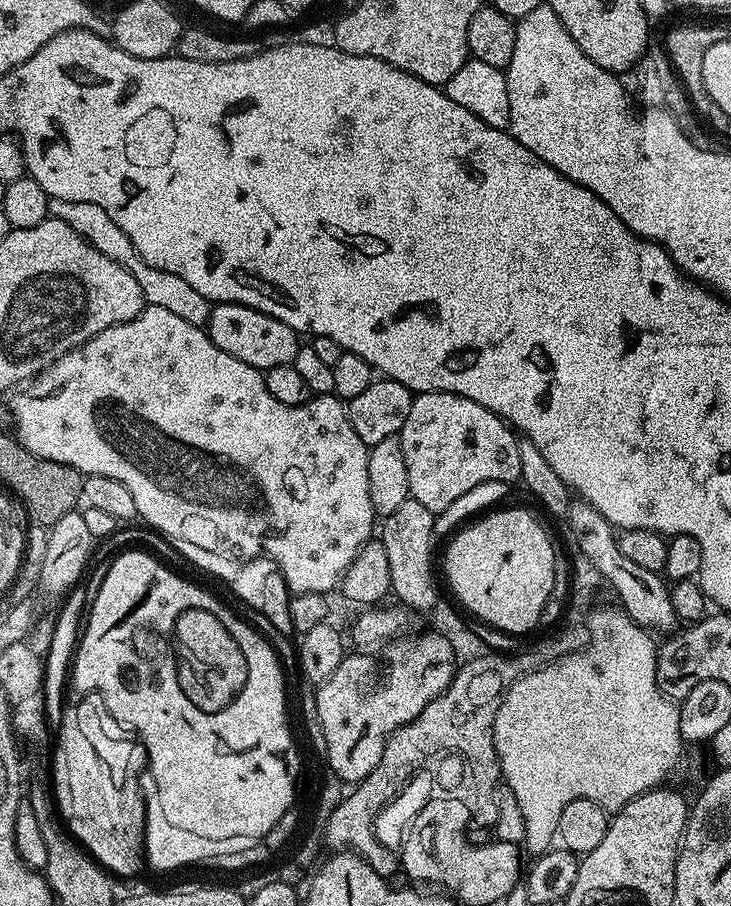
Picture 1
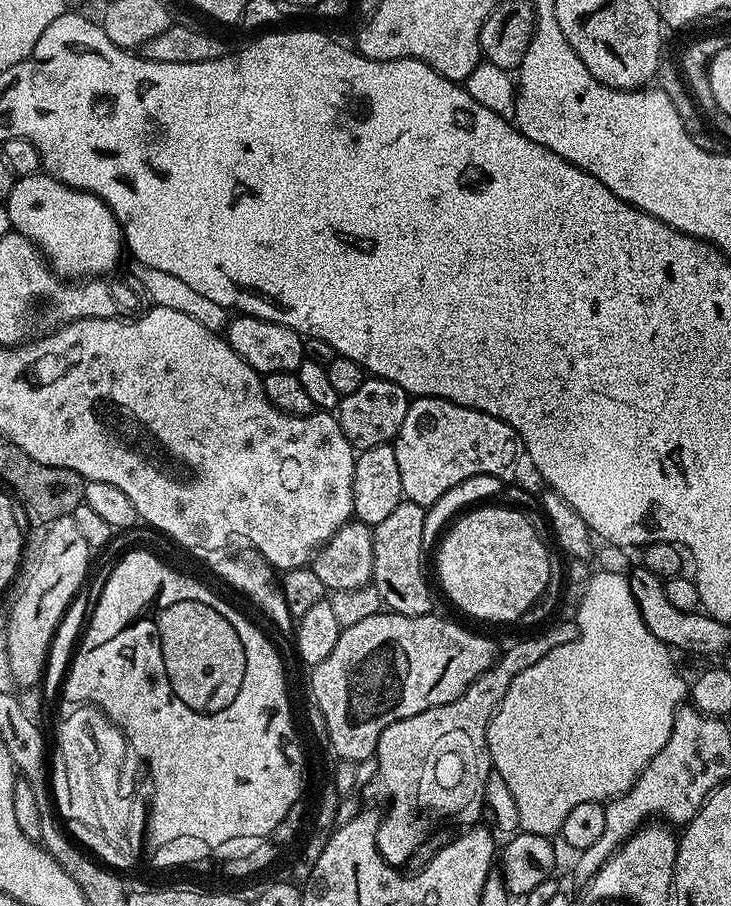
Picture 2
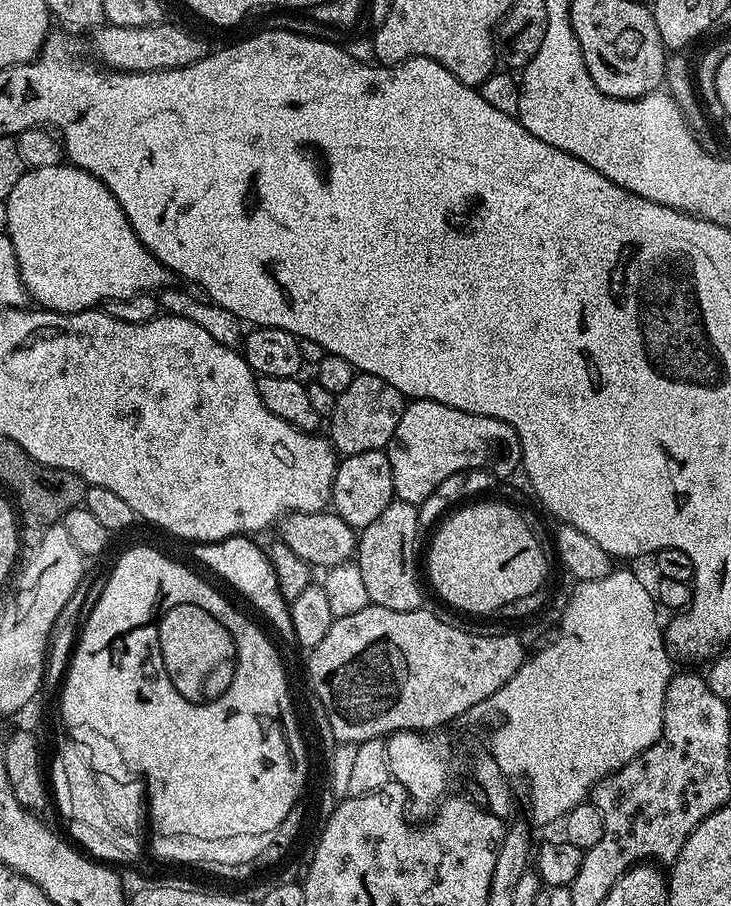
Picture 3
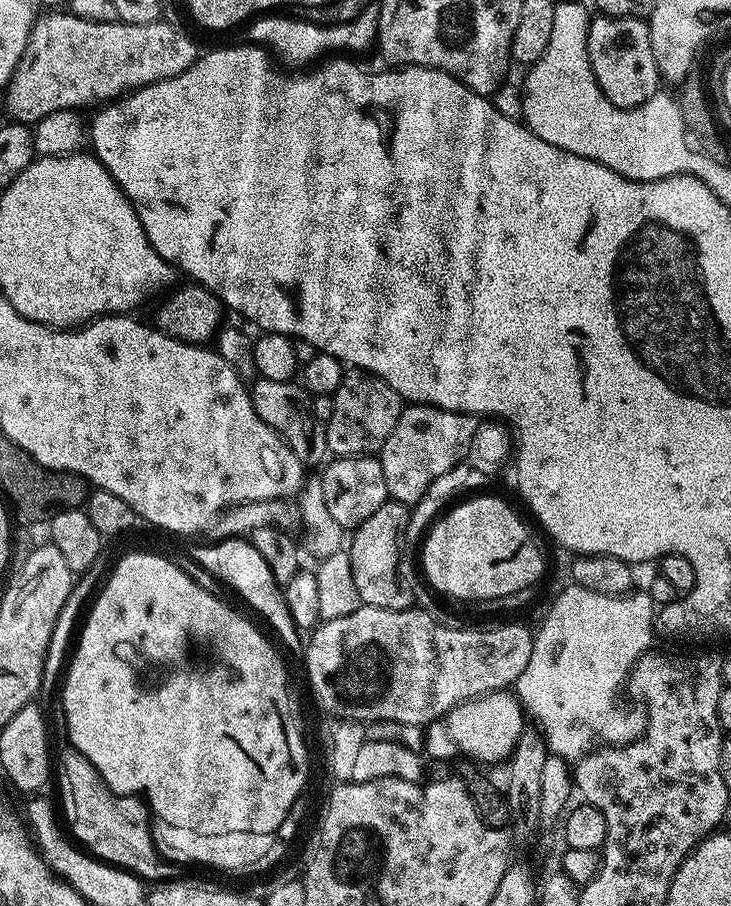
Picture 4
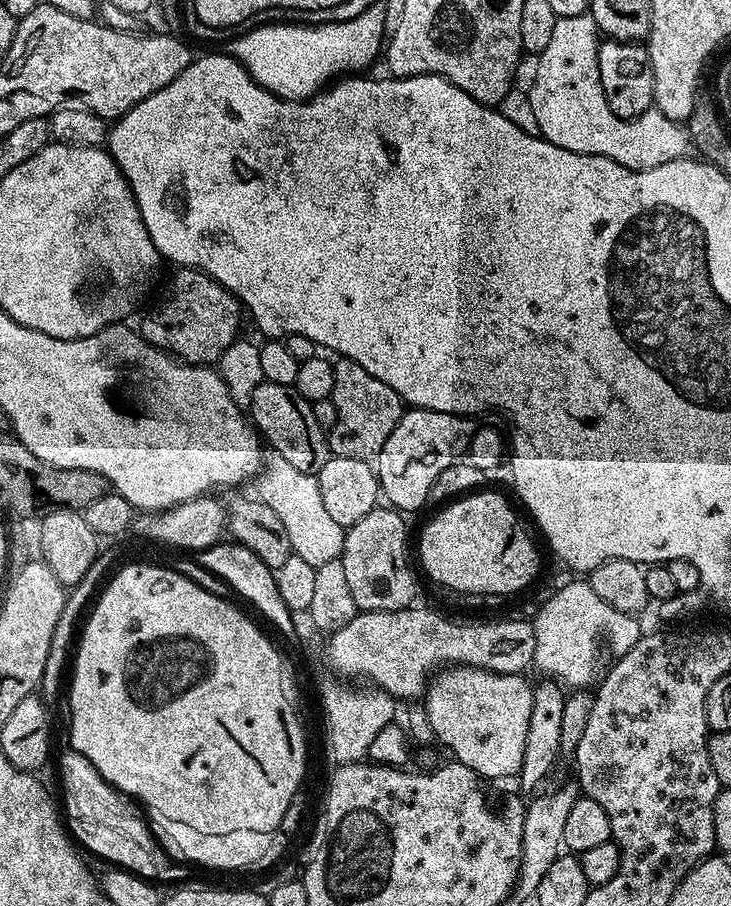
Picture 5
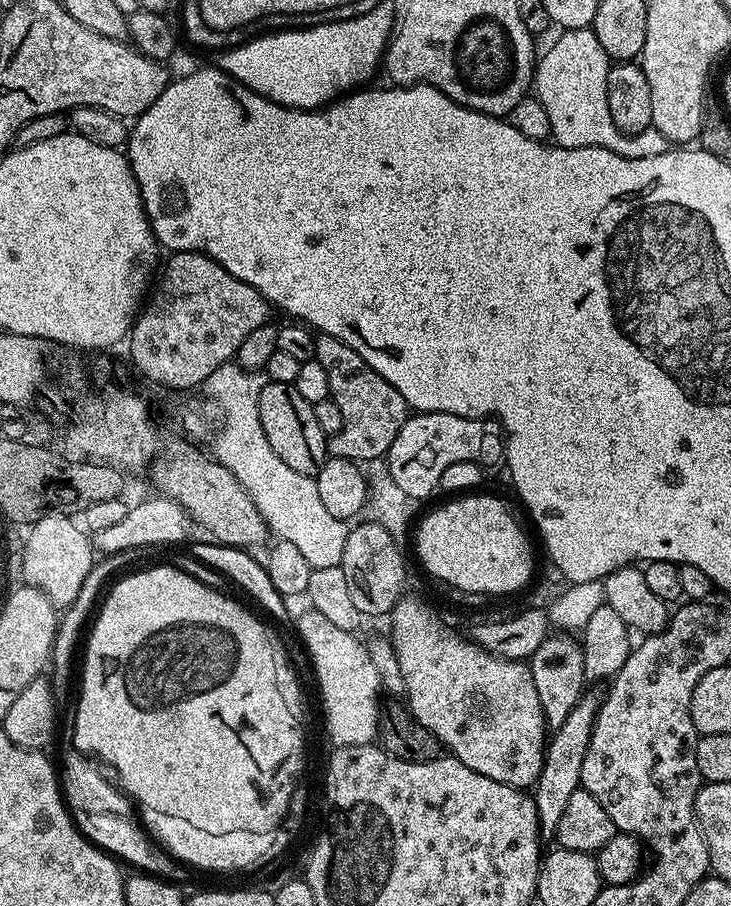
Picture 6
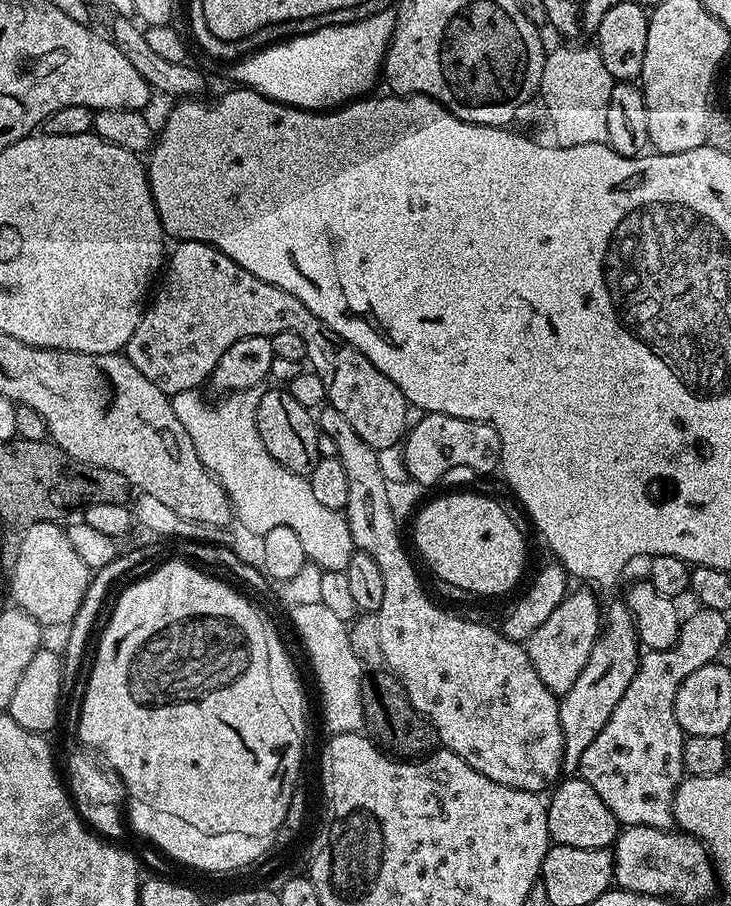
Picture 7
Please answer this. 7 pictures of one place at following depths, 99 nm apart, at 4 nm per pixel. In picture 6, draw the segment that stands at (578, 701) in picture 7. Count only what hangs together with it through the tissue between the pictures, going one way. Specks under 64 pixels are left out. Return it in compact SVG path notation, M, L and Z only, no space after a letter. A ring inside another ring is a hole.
M581 695L579 702L574 706L574 710L570 710L570 714L567 715L566 722L562 722L562 726L555 729L544 749L542 770L534 785L540 835L544 838L555 837L558 821L562 818L563 811L566 810L566 802L570 798L570 794L574 794L582 787L580 783L582 762L586 759L586 750L590 746L592 727L598 711L598 700L588 695Z

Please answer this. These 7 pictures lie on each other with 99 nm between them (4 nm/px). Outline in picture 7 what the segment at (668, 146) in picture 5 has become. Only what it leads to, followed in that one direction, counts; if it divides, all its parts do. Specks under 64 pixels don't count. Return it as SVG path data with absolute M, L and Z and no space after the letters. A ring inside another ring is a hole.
M556 48L547 53L542 66L539 95L544 96L544 108L552 123L555 143L561 148L602 144L607 141L606 110L614 85L611 74L602 66L600 49Z

